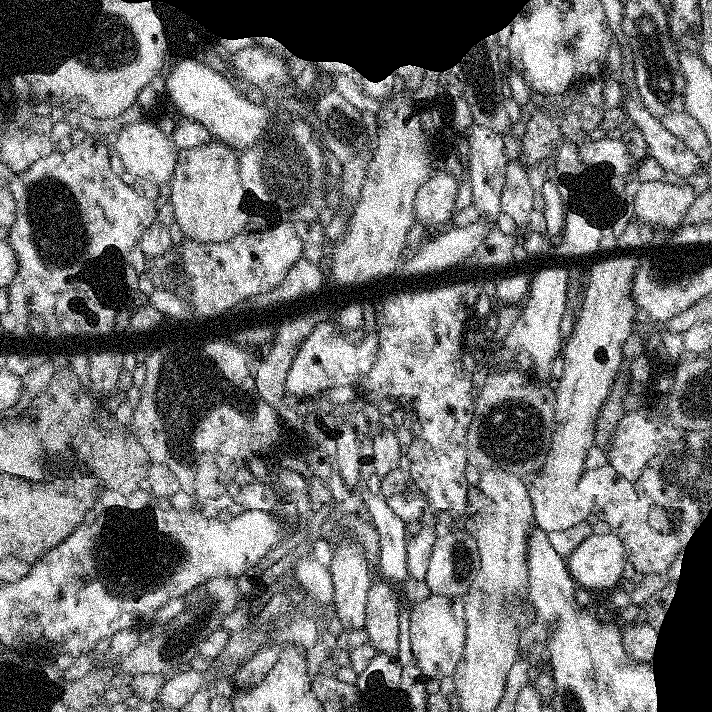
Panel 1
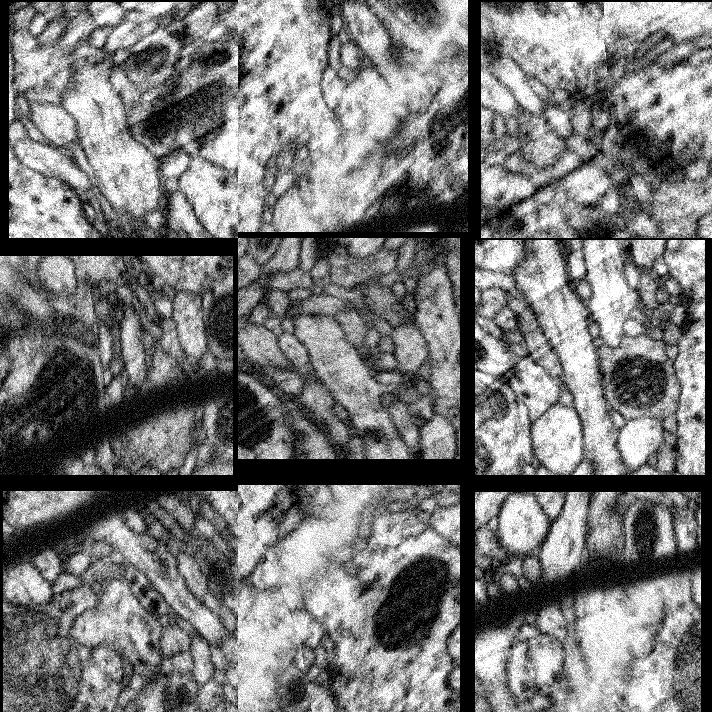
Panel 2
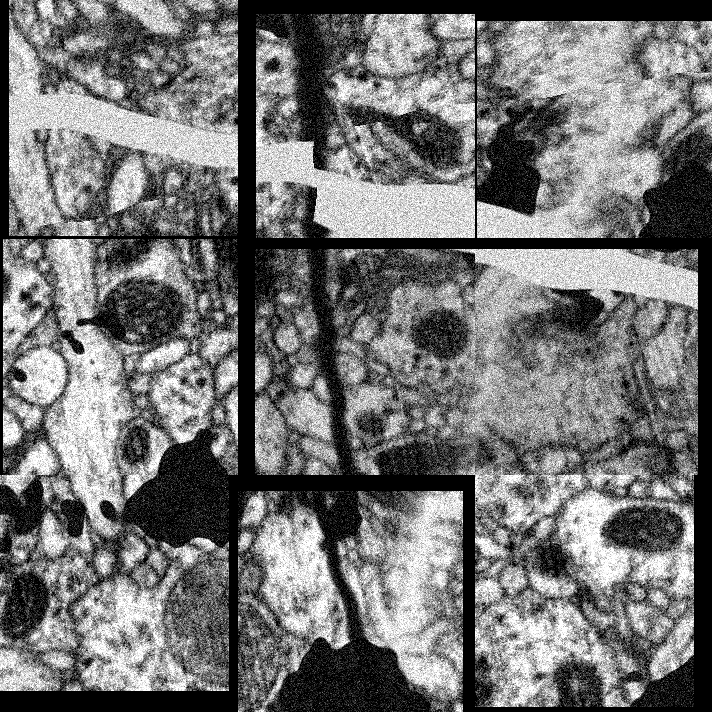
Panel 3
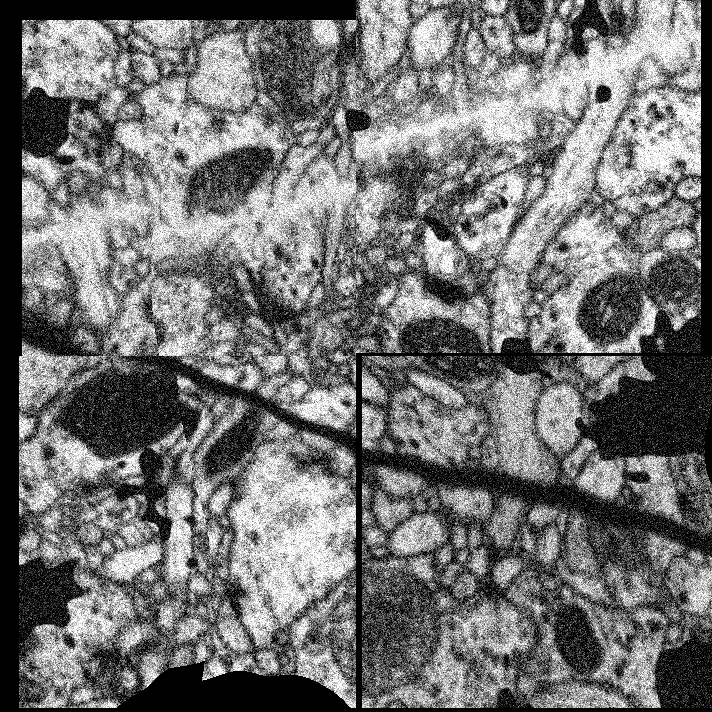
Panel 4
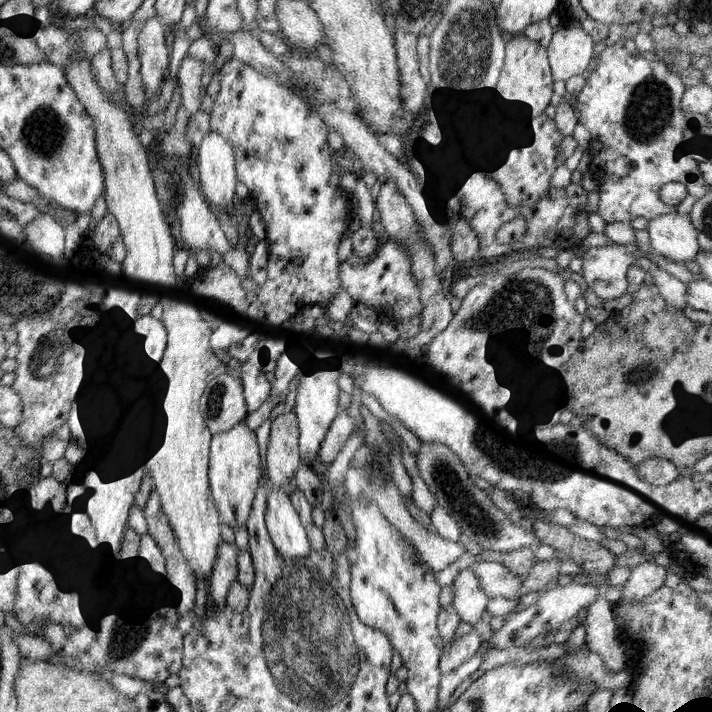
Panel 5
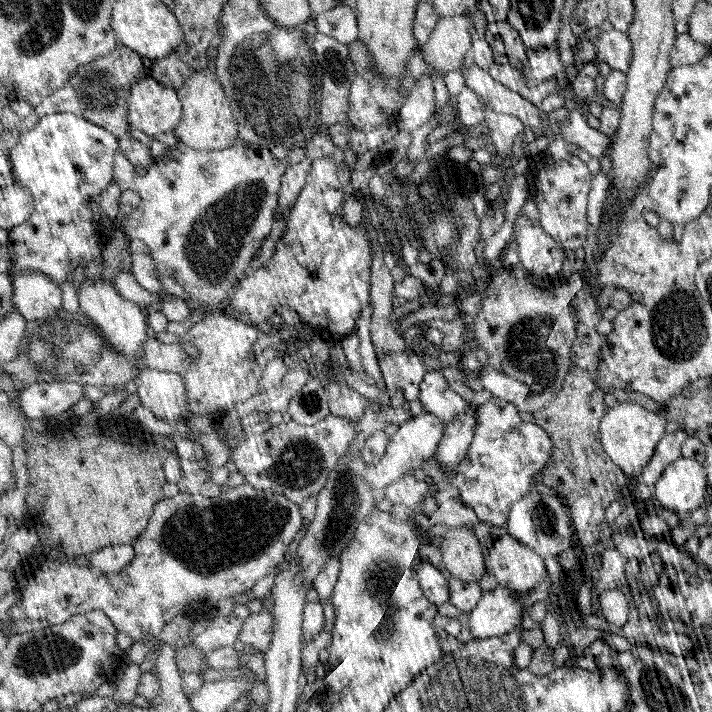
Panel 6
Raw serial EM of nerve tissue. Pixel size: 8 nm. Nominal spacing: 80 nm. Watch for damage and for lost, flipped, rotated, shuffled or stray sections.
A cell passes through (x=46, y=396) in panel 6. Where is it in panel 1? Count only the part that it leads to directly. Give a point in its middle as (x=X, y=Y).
(x=4, y=389)

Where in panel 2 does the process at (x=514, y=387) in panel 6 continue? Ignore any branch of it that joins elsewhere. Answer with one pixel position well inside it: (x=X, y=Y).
(x=638, y=438)

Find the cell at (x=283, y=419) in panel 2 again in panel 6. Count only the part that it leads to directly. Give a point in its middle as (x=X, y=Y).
(x=710, y=128)

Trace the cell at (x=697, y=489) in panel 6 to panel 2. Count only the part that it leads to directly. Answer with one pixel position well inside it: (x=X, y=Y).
(x=521, y=523)

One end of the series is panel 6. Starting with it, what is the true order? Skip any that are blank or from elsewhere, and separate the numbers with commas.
6, 4, 3, 5, 1, 2

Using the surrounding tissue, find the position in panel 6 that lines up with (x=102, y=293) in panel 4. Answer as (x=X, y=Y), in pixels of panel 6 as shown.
(x=153, y=374)

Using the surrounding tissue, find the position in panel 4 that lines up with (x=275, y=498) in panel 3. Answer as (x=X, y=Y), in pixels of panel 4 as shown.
(x=332, y=463)

